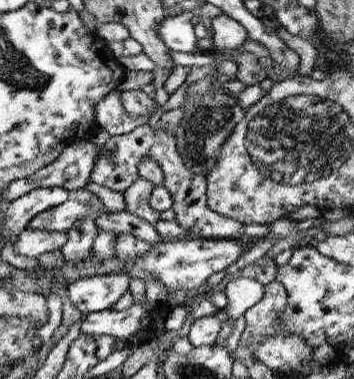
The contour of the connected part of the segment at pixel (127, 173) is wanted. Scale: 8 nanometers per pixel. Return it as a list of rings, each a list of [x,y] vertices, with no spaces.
[[[160,120],[156,123],[156,130],[143,125],[134,128],[132,132],[111,136],[103,146],[99,148],[98,158],[90,173],[89,181],[104,188],[110,188],[114,192],[123,193],[128,185],[138,178],[137,166],[145,158],[154,161],[166,180],[166,189],[172,198],[170,207],[174,211],[173,220],[186,232],[187,239],[248,239],[242,232],[244,225],[236,219],[227,219],[225,216],[210,210],[205,195],[205,178],[200,174],[194,174],[182,164],[182,158],[176,150],[176,137],[174,133],[166,131]]]

